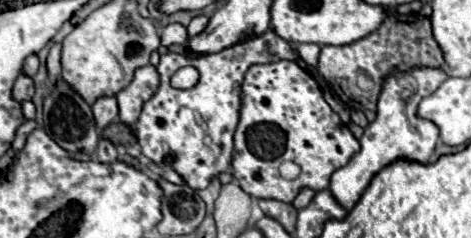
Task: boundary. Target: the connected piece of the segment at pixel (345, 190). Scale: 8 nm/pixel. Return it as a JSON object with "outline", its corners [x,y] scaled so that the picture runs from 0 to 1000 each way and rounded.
{"outline":[[[881,286],[868,303],[834,303],[817,336],[805,429],[800,429],[800,496],[775,538],[775,563],[762,588],[766,630],[741,672],[737,697],[703,731],[699,807],[732,882],[745,882],[754,866],[771,798],[783,782],[788,739],[796,739],[805,714],[834,689],[839,672],[868,672],[890,689],[915,681],[932,546],[924,546],[919,513],[890,496],[881,462],[885,462],[885,437],[907,395],[919,395],[945,328],[949,311],[936,286]]]}

